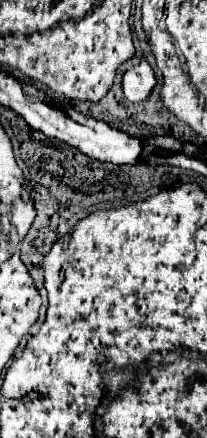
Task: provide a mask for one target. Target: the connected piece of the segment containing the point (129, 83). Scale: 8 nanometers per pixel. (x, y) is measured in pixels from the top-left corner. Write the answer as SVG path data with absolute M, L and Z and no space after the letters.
M141 61L133 69L123 73L123 93L129 101L145 99L155 87L155 75L147 61Z

